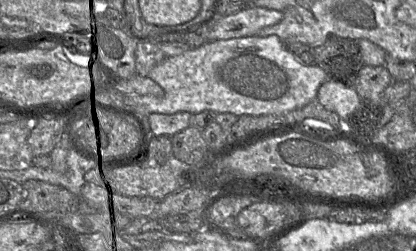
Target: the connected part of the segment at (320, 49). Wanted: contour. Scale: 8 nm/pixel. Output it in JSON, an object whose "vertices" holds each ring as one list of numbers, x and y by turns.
{"vertices":[[330,37,325,43,313,48,315,65,321,67,328,79,348,87,354,87,363,66,356,41]]}

